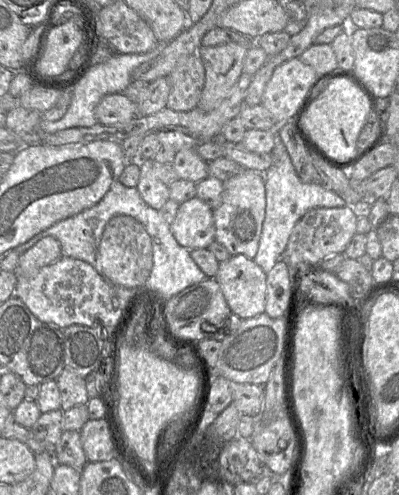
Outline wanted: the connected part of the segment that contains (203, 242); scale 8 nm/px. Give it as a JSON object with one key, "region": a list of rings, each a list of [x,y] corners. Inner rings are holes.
{"region":[[[197,197],[187,200],[179,205],[170,229],[176,241],[188,250],[206,249],[215,241],[213,209]]]}

